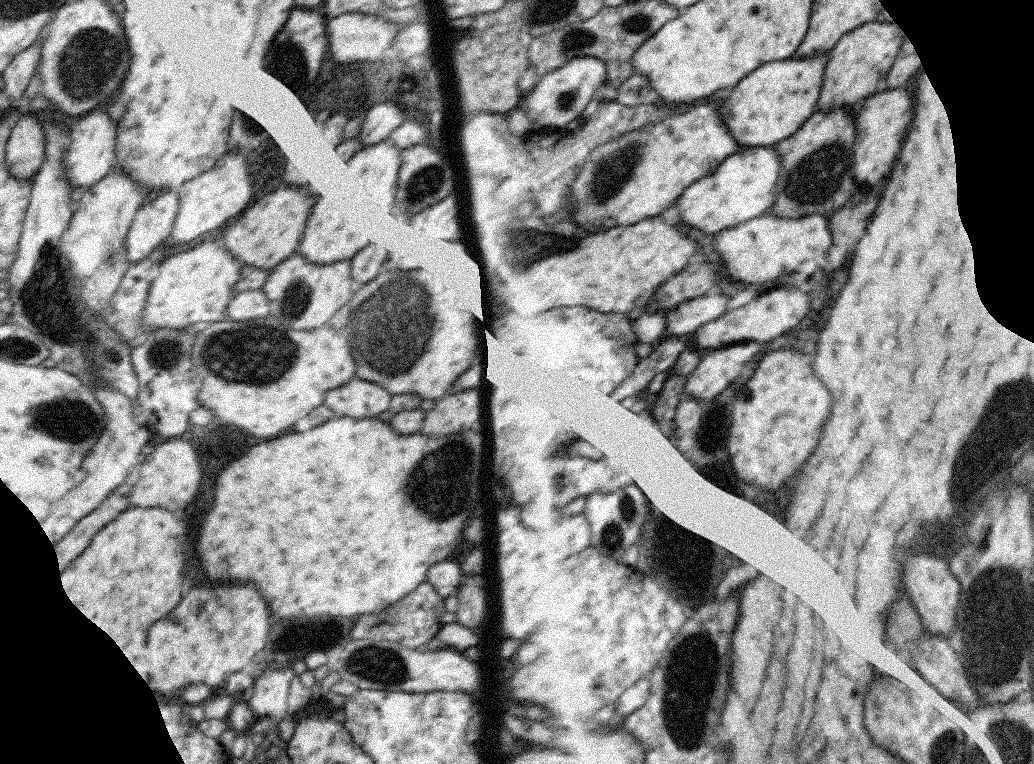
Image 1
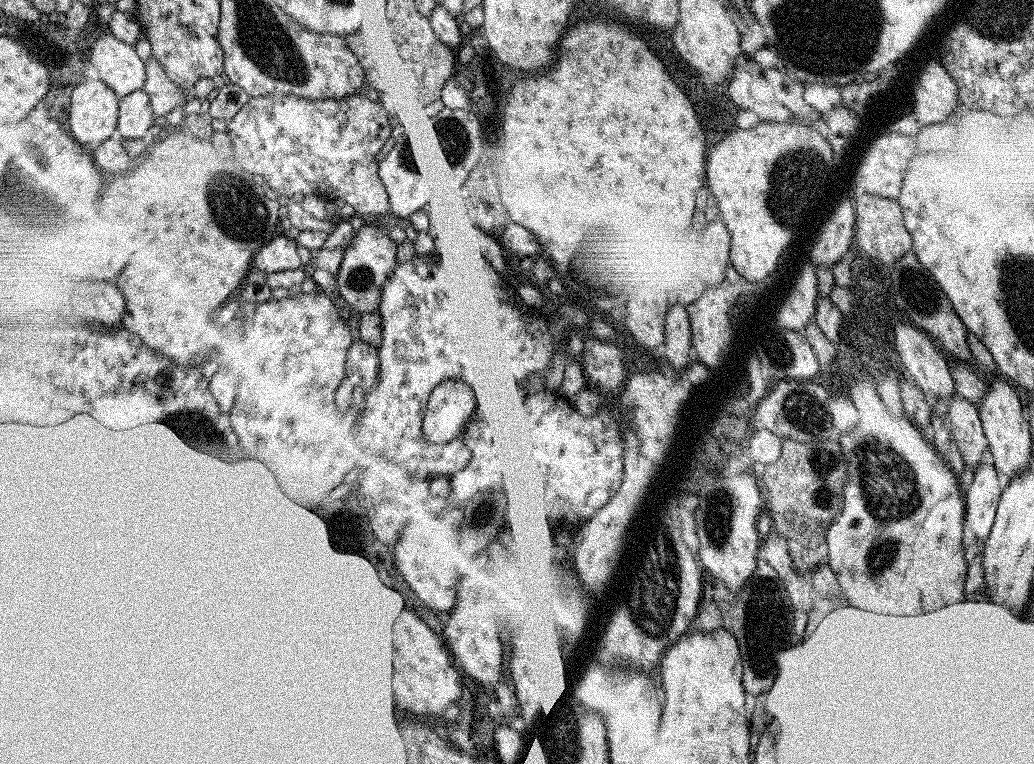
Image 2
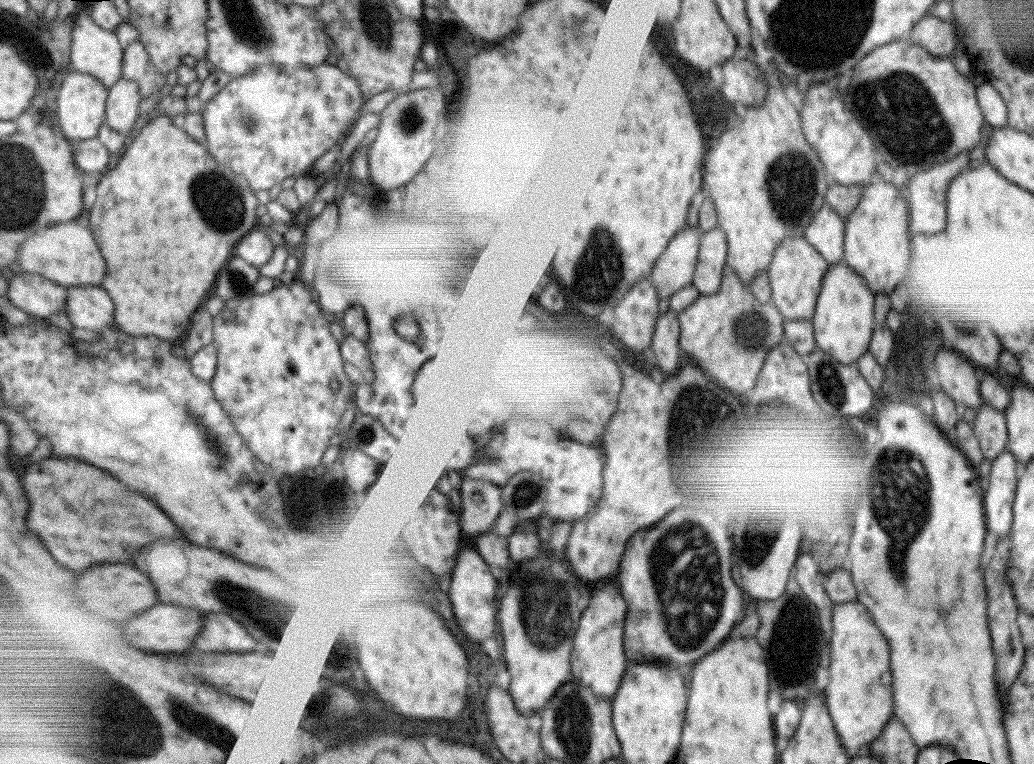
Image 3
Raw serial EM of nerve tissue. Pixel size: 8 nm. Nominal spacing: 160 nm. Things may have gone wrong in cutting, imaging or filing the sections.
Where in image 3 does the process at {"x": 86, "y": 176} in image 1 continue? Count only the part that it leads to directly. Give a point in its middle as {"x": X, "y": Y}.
{"x": 1017, "y": 156}

